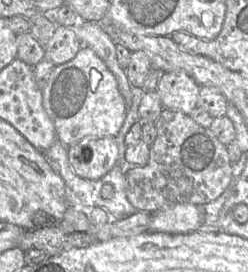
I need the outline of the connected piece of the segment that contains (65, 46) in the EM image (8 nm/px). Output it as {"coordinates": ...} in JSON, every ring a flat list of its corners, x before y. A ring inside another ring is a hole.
{"coordinates":[[58,26,44,46,44,59,55,65,61,65,73,59,81,47,82,44,72,28]]}

